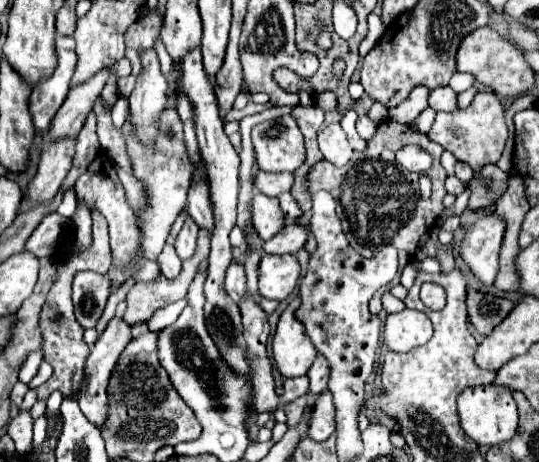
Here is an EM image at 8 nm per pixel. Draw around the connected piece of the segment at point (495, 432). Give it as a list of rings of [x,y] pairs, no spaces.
[[[476,386],[468,388],[458,396],[458,416],[462,430],[478,446],[496,446],[510,440],[518,428],[518,412],[512,392],[502,386]]]

